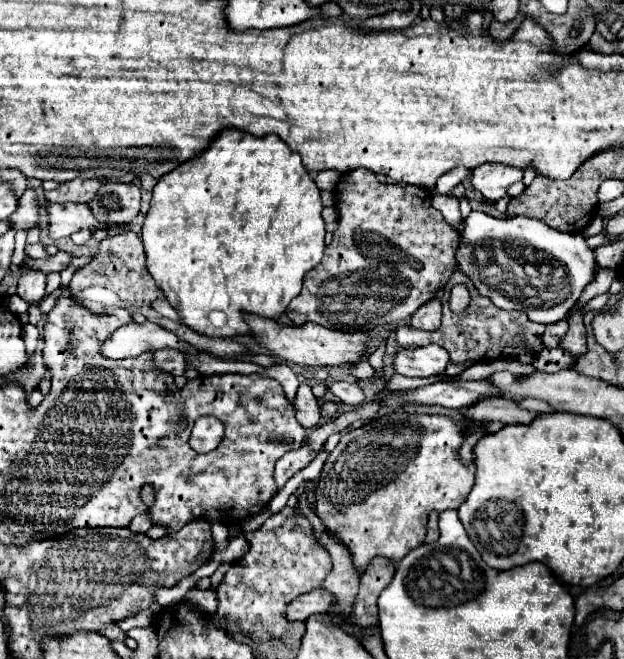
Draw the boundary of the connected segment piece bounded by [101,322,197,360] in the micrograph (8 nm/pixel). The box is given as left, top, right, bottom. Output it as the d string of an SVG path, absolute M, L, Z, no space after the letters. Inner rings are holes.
M129 322L127 326L121 326L103 342L101 354L113 360L121 360L131 356L141 356L143 352L159 350L159 348L177 348L177 350L187 350L191 354L197 354L187 344L181 344L181 340L173 332L167 332L151 322L145 324Z

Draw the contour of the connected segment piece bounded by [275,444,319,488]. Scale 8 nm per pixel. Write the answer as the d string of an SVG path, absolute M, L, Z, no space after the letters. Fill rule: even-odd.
M303 444L299 450L295 452L287 452L275 466L275 482L279 484L279 488L285 486L285 482L295 474L299 472L301 468L305 468L311 460L317 458L319 452L313 452L307 444Z

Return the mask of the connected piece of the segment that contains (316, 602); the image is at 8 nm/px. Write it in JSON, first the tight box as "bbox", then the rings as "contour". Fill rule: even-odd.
{"bbox":[285,590,333,622],"contour":[[[311,590],[303,596],[297,596],[285,610],[285,618],[289,622],[295,620],[307,620],[311,614],[319,614],[319,612],[329,612],[333,604],[333,596],[325,590]]]}

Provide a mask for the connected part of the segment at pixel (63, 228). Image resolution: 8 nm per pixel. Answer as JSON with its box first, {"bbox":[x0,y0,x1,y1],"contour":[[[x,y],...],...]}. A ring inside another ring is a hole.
{"bbox":[47,204,99,240],"contour":[[[47,204],[47,216],[49,216],[49,238],[59,240],[65,236],[71,236],[73,232],[81,228],[93,228],[99,222],[95,216],[91,216],[91,210],[87,204]]]}

